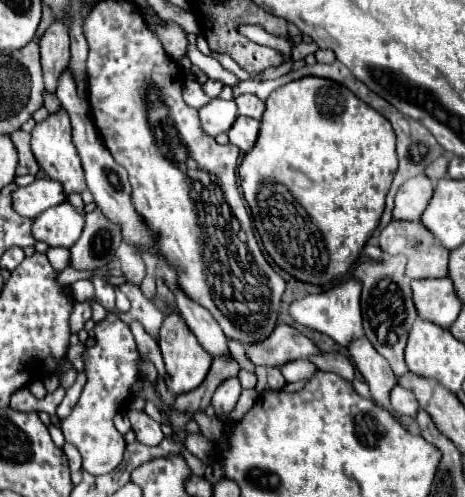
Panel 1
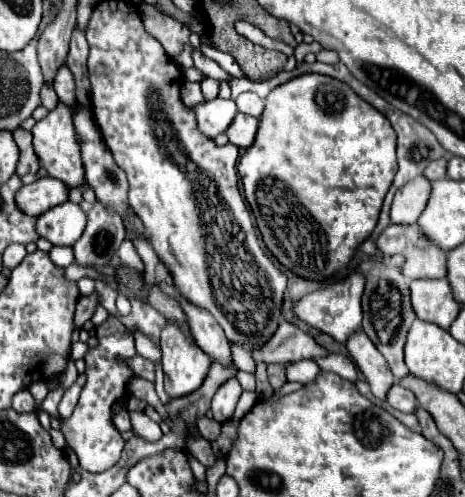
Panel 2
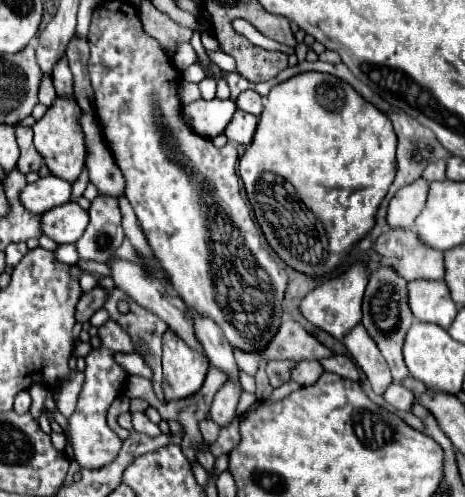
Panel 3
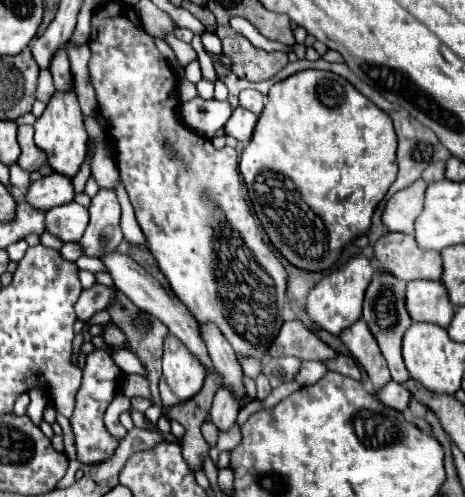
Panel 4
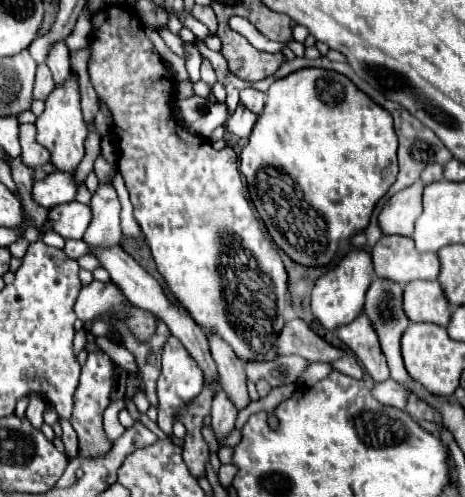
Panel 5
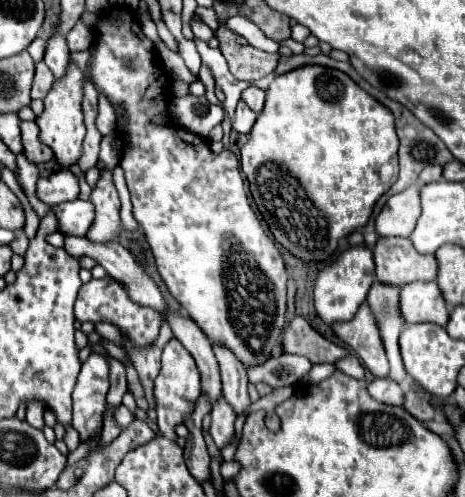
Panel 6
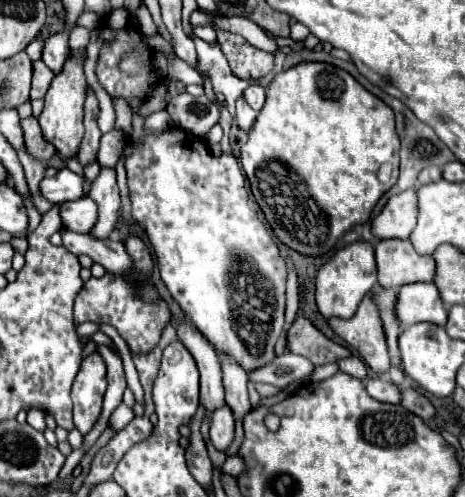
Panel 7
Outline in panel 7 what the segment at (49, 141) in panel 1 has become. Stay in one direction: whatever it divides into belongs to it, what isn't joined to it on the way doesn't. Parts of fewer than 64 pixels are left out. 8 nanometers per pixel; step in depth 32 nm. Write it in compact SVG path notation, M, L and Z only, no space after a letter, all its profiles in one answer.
M78 48L78 50L70 50L68 52L68 60L64 62L62 72L58 72L44 96L44 110L38 118L44 138L56 146L56 150L64 156L70 158L78 152L78 144L84 136L84 124L82 124L82 114L84 114L84 100L88 94L88 84L86 84L86 76L84 76L84 58L86 58L86 50Z

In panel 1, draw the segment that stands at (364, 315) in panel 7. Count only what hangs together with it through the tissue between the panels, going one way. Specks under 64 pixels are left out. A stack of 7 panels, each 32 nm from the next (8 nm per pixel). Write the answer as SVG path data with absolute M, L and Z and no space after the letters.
M362 336L360 340L352 340L352 344L348 344L348 352L350 352L354 364L358 366L358 370L362 372L364 380L368 382L370 394L376 400L376 404L394 412L390 408L388 396L398 380L396 380L392 368L388 368L384 356L380 356L376 352L376 348L370 346L370 340L366 336Z

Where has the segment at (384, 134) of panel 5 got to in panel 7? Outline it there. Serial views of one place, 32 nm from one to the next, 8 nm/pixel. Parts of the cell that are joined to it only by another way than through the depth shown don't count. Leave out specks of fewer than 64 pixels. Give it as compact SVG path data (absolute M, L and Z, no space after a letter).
M300 62L300 64L296 64L296 66L292 66L292 68L288 68L288 70L284 70L284 72L280 72L280 74L274 76L272 84L266 90L266 104L258 112L254 126L248 132L248 142L240 150L240 162L242 162L242 168L244 168L246 176L248 176L248 180L250 180L250 190L254 194L256 202L260 204L266 220L270 222L272 230L276 232L276 236L286 246L290 246L292 250L296 250L300 254L320 256L320 254L330 252L336 246L338 238L344 236L354 224L366 222L370 218L376 202L380 200L380 196L398 180L398 164L400 164L400 154L398 152L400 152L400 146L401 141L398 138L396 126L394 126L394 112L392 112L392 108L386 102L382 102L374 94L366 92L364 86L350 72L344 72L342 68L338 68L334 64L326 64L326 62Z

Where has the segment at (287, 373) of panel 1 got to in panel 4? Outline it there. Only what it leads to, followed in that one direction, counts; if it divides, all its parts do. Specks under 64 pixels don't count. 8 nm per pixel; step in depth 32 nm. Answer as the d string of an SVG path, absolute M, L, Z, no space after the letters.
M304 362L302 370L296 376L296 382L300 386L310 386L322 378L322 374L328 372L328 366L324 362Z

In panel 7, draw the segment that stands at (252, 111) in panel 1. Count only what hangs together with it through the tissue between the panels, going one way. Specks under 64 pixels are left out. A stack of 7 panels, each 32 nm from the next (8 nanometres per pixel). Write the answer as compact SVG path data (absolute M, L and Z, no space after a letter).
M252 84L244 90L244 98L248 100L248 104L258 112L264 106L264 98L266 98L266 88L262 88L260 84Z

